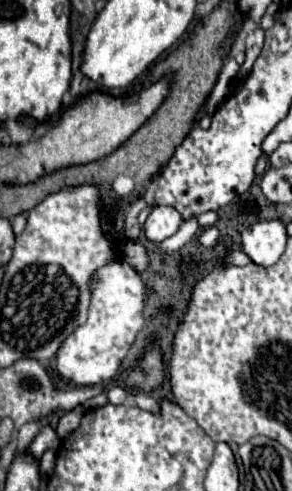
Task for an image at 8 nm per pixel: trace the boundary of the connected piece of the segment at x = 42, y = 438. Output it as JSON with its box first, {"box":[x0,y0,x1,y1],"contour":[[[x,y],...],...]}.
{"box":[24,425,60,459],"contour":[[[46,425],[46,427],[40,431],[40,435],[38,435],[24,451],[26,451],[28,455],[32,455],[34,459],[40,459],[42,453],[44,453],[46,449],[52,449],[54,445],[60,445],[60,439],[58,439],[56,431],[54,431],[50,425]]]}

